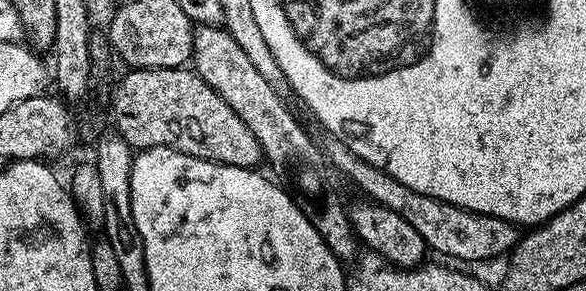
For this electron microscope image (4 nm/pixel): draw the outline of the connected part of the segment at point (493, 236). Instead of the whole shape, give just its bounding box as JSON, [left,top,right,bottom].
[324,136,522,261]

